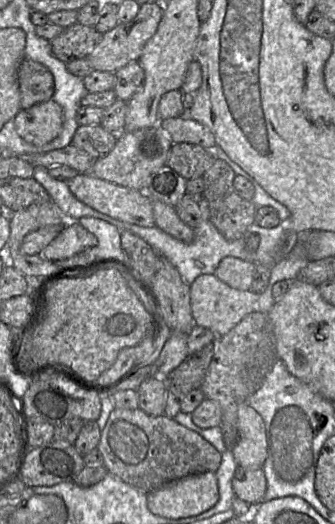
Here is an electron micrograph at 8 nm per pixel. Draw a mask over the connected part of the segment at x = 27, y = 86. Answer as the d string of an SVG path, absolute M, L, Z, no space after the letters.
M25 57L17 70L21 109L52 99L55 92L54 78L43 64Z

